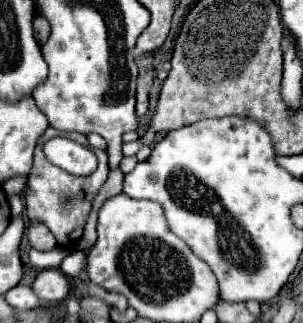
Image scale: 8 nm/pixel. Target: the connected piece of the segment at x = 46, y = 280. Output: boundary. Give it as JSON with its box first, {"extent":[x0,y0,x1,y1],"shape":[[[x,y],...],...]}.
{"extent":[32,268,70,302],"shape":[[[50,268],[50,270],[42,270],[36,276],[32,288],[38,294],[38,298],[52,302],[52,300],[64,300],[68,296],[70,282],[62,270]]]}

